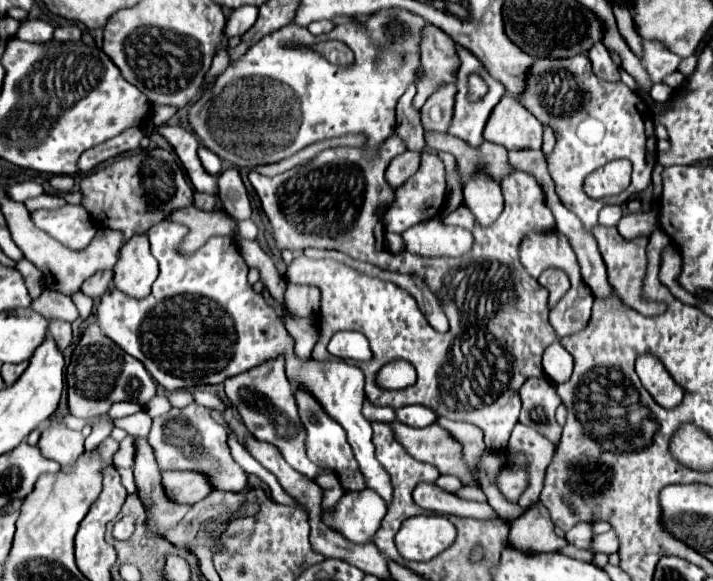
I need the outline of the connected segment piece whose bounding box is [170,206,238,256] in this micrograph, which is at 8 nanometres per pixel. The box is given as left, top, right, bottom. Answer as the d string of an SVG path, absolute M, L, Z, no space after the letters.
M188 206L188 208L180 208L174 216L170 216L170 220L190 228L190 232L186 234L186 240L182 240L180 244L180 252L186 256L194 254L204 244L204 240L208 240L214 234L226 234L226 236L238 238L236 222L230 218L226 220L226 214L222 214L218 208L206 212L206 210Z

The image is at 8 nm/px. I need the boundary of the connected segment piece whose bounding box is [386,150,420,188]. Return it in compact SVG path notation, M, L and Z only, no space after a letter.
M410 150L396 156L386 170L386 182L392 188L398 188L402 184L402 180L406 180L406 176L410 176L410 172L414 172L414 168L418 168L418 156L420 156L420 152L410 152Z

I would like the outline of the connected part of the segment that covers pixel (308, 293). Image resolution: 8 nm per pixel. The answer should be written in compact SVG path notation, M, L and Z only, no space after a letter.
M288 284L286 308L296 316L316 316L320 308L320 292L314 286Z

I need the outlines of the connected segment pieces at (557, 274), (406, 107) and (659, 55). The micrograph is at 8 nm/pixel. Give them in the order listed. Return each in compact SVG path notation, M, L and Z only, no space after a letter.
M546 268L540 276L538 282L550 292L550 308L566 294L566 290L570 288L570 280L566 276L566 272L558 270L558 268Z
M410 84L410 88L408 88L408 90L404 92L404 96L400 98L396 110L398 110L398 112L418 112L418 110L412 106L414 94L416 94L416 84Z
M644 40L642 66L644 66L646 72L650 74L652 82L662 82L664 76L676 72L680 60L682 60L680 56L674 56L674 54L672 54L670 50L666 50L662 44Z

